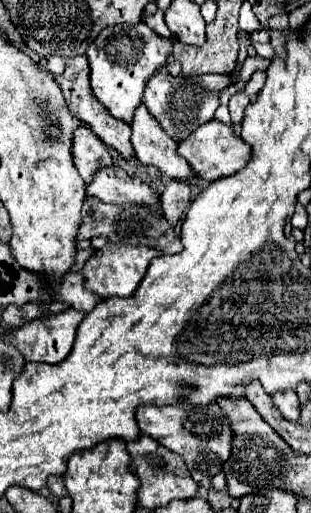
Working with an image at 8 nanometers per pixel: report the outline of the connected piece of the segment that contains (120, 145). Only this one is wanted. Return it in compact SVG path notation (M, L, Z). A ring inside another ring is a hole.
M49 56L47 58L47 70L55 76L63 98L67 102L67 106L71 108L71 112L85 124L89 126L107 146L115 148L123 158L131 158L133 146L131 146L131 126L123 124L123 120L115 120L111 116L107 116L107 110L103 108L103 104L99 104L99 100L95 100L93 92L91 92L91 84L89 84L89 62L87 56L71 56L71 58L55 58Z

